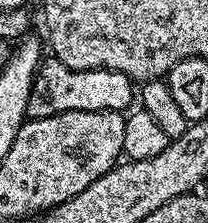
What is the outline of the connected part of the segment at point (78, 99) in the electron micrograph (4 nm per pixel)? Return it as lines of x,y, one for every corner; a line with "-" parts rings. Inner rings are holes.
53,59
43,60
34,77
27,118
51,117
64,111
116,111
131,108
135,82
128,75
111,69
73,69

